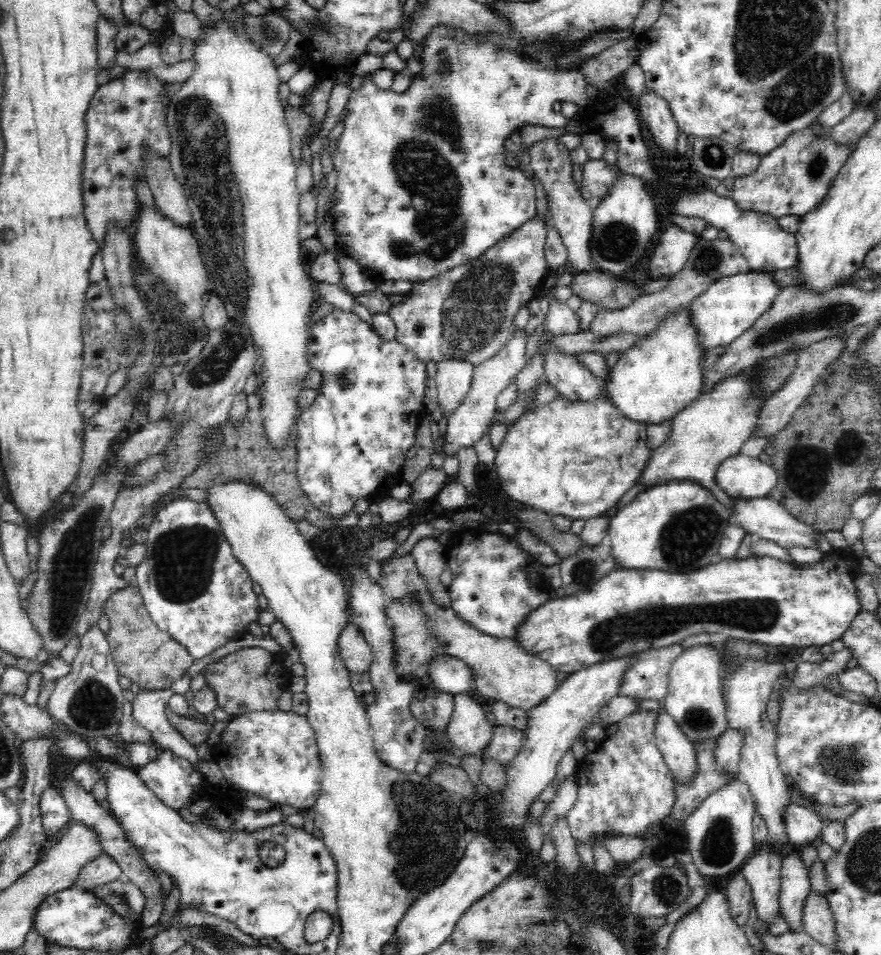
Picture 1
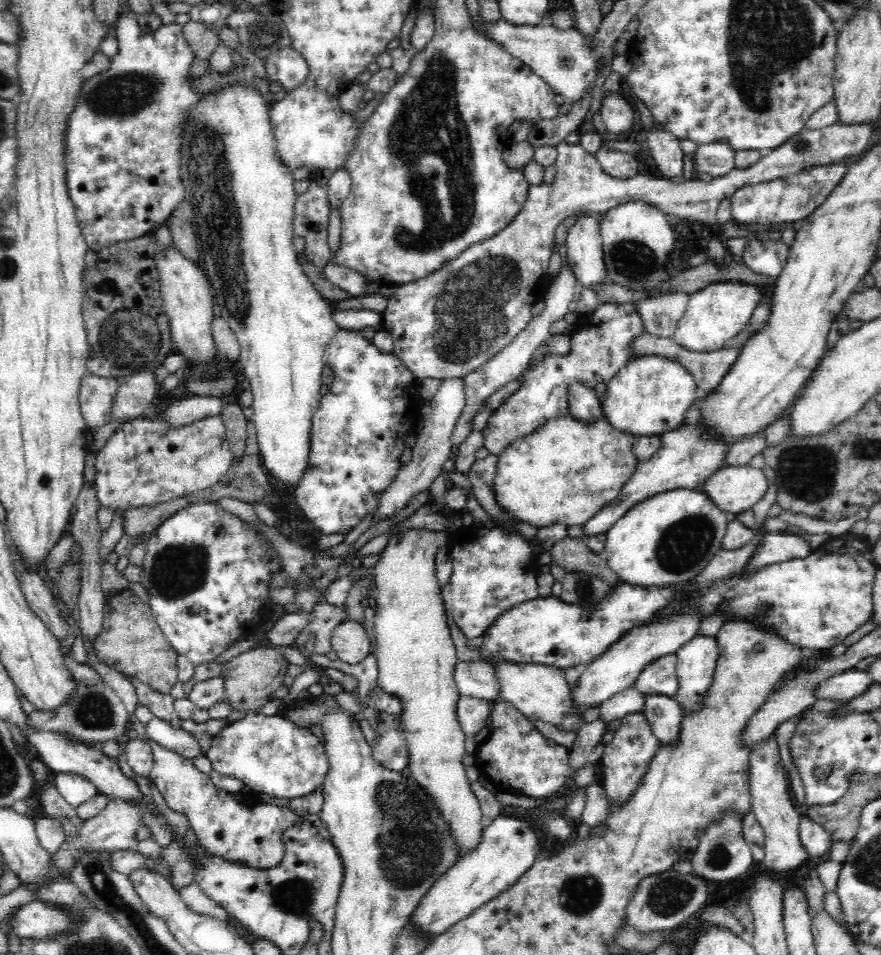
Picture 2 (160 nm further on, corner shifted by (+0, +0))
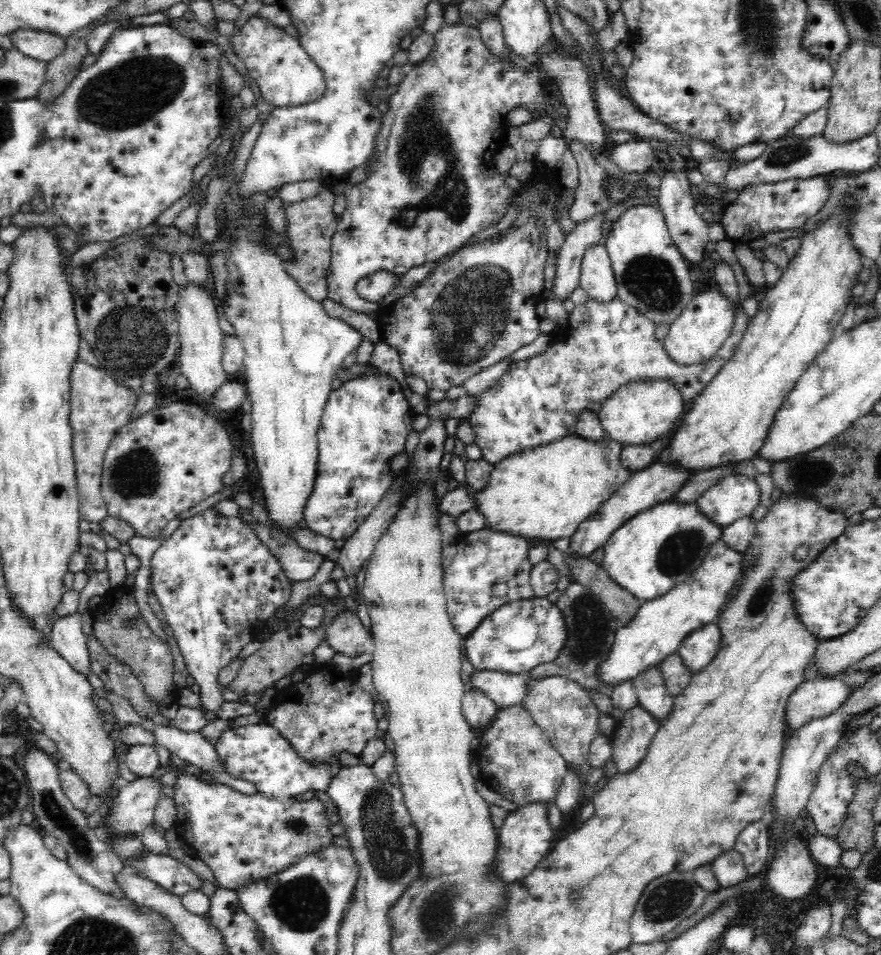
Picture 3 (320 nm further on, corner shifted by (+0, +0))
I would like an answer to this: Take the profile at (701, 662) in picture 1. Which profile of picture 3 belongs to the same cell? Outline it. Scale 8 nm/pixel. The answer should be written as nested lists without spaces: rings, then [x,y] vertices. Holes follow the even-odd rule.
[[[716,622],[710,623],[690,632],[680,643],[677,652],[685,668],[694,675],[712,662],[720,650],[721,640],[720,627]]]

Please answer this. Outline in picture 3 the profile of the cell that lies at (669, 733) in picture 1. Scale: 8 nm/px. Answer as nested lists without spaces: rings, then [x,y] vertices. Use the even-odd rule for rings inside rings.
[[[659,664],[640,672],[632,681],[638,705],[650,712],[656,721],[664,721],[672,708],[675,696],[666,688]]]

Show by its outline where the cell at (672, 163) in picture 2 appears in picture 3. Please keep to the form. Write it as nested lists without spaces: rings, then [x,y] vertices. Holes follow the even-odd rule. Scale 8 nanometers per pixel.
[[[667,170],[661,180],[658,195],[658,208],[663,212],[664,222],[668,229],[672,243],[679,248],[680,254],[688,265],[699,266],[708,258],[705,248],[708,243],[718,243],[726,240],[724,229],[720,223],[708,223],[701,217],[701,210],[696,199],[692,197],[692,187],[684,172],[670,172]]]

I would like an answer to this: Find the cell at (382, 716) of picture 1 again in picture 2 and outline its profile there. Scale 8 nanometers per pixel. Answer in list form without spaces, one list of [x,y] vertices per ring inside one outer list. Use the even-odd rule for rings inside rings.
[[[394,720],[392,728],[386,734],[380,734],[373,747],[374,760],[396,773],[408,766],[407,739],[403,736],[400,726],[401,722]]]

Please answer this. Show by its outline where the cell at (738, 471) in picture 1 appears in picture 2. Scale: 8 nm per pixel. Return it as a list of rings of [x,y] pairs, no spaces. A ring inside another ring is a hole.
[[[749,465],[725,466],[699,488],[729,518],[752,510],[767,489],[768,482],[763,472]]]

